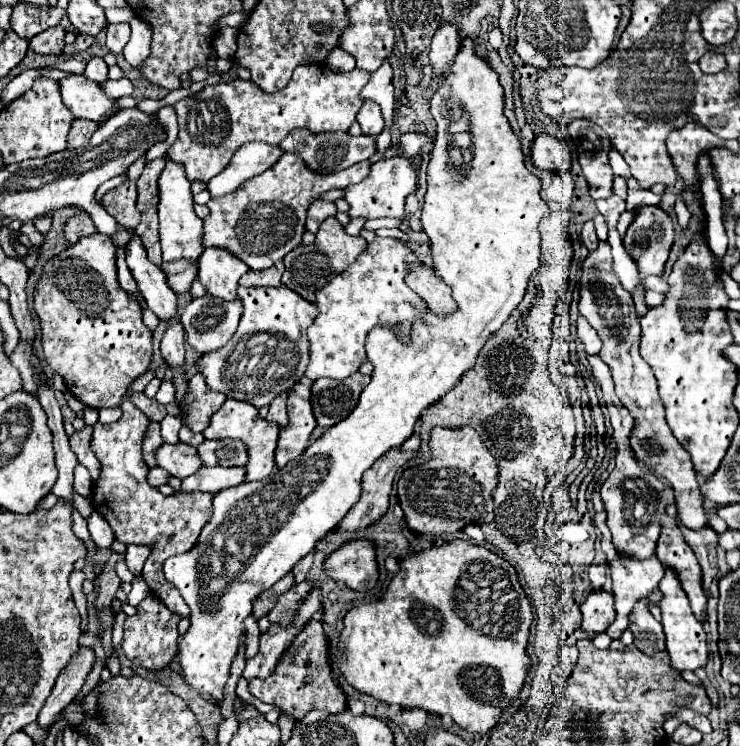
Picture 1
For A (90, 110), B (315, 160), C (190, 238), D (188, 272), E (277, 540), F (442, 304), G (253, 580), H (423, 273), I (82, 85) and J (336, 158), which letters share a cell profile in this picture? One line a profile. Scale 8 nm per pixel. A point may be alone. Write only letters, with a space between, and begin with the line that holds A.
A I
B J
C
D
E G
F H

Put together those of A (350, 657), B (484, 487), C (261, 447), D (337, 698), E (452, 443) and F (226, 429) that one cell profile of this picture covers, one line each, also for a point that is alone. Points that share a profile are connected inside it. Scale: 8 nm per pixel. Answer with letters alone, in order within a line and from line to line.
A
B E
C F
D

